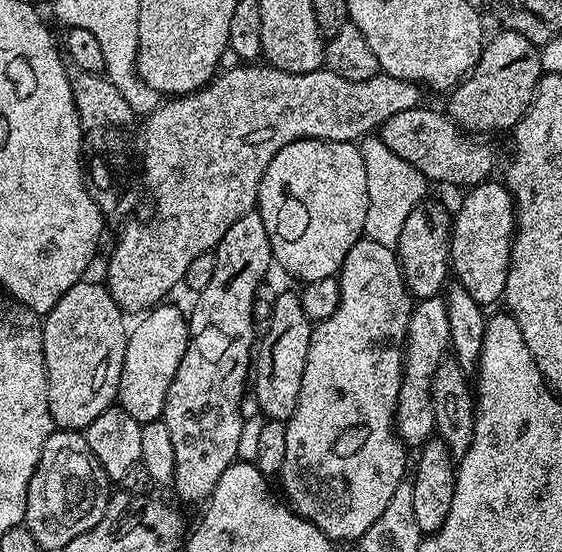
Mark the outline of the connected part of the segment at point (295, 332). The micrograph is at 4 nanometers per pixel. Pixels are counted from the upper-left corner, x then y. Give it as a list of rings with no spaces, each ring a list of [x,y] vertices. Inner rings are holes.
[[[290,291],[278,295],[274,299],[274,308],[270,311],[271,323],[266,327],[266,336],[261,336],[256,347],[256,362],[252,367],[252,399],[258,402],[258,407],[263,411],[266,419],[288,420],[300,401],[300,381],[304,377],[304,365],[308,361],[308,345],[312,320],[306,316],[302,308],[302,296]]]

